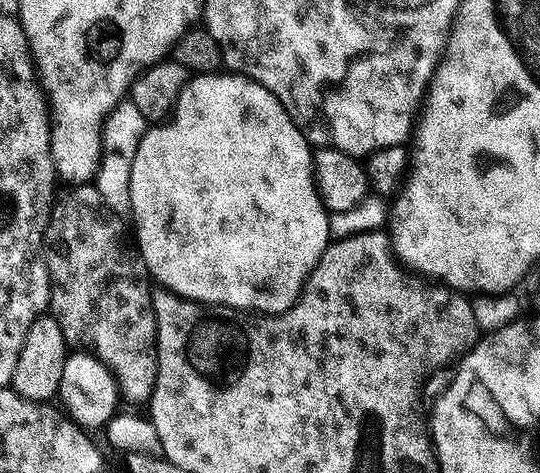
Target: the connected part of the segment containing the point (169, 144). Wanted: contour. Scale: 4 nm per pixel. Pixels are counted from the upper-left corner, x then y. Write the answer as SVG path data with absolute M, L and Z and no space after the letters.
M226 70L192 75L181 90L175 103L175 110L169 119L148 127L141 138L141 146L137 146L137 158L133 158L129 194L130 219L135 220L133 240L147 271L151 274L152 281L169 292L175 292L187 300L198 300L201 304L224 304L226 308L250 310L255 314L287 312L303 293L303 283L307 281L307 275L315 269L333 236L331 224L327 221L329 213L323 206L322 198L319 197L318 188L315 187L312 145L307 143L302 130L293 122L285 106L281 106L279 99L269 90L265 90L265 86L247 76Z

